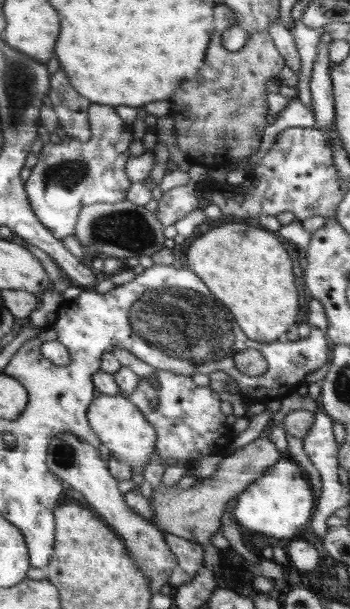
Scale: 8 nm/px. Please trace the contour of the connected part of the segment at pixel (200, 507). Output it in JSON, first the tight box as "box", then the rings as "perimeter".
{"box":[150,430,286,589],"perimeter":[[[269,430],[263,431],[253,443],[241,447],[238,451],[227,452],[218,465],[217,471],[199,479],[193,486],[187,489],[181,489],[177,484],[167,487],[161,481],[151,493],[150,501],[155,524],[167,533],[201,544],[204,549],[204,566],[214,573],[214,579],[219,588],[230,589],[234,585],[235,578],[233,571],[221,568],[221,550],[212,544],[211,537],[221,526],[221,516],[225,511],[225,505],[233,499],[237,500],[251,484],[286,456],[270,441],[269,433]]]}

